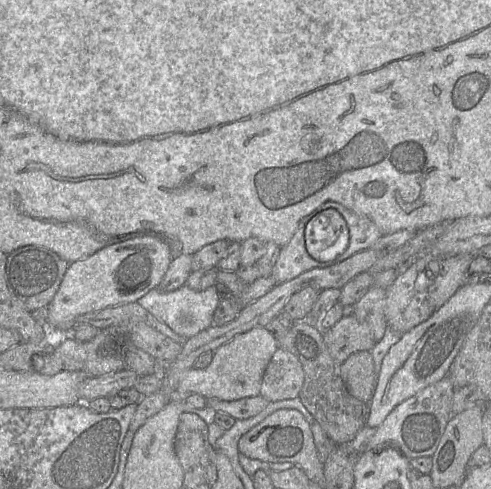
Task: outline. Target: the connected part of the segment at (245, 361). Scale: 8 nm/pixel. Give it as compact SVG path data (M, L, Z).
M266 327L253 328L235 336L214 351L213 359L206 368L192 367L187 370L176 391L187 395L196 393L205 399L225 401L258 396L265 369L277 349L277 339Z

